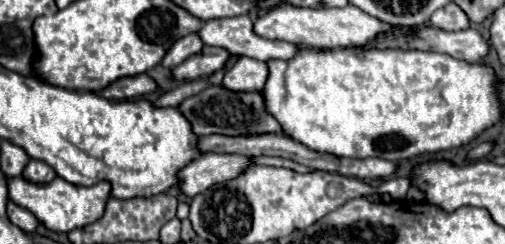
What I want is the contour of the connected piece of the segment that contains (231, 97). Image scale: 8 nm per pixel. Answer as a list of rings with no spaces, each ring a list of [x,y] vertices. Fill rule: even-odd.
[[[210,85],[202,89],[198,95],[186,97],[178,105],[180,113],[188,119],[192,125],[192,131],[196,135],[230,135],[230,137],[240,137],[240,135],[264,135],[264,133],[274,133],[274,135],[284,135],[282,125],[276,121],[274,115],[266,111],[266,103],[260,91],[250,91],[250,93],[240,93],[240,91],[230,91],[224,85]]]

